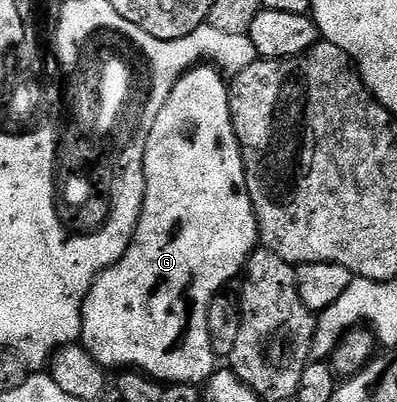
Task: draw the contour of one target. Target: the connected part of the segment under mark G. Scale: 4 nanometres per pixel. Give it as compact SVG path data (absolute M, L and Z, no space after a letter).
M197 65L177 79L176 84L172 87L172 92L163 100L164 104L161 105L160 112L150 120L150 137L142 145L142 158L146 173L146 197L138 221L138 229L124 256L96 278L90 293L84 298L82 330L80 330L82 346L105 369L111 369L111 367L135 369L162 383L195 383L197 385L203 384L211 377L212 372L217 370L218 357L212 352L210 333L208 332L208 306L214 296L221 294L223 287L220 286L230 282L235 275L237 278L248 266L248 258L251 257L253 251L257 250L260 243L260 226L256 223L256 214L248 196L244 158L240 152L240 142L234 133L228 89L229 84L226 82L225 76L215 66Z

